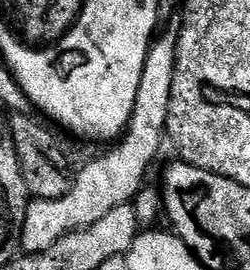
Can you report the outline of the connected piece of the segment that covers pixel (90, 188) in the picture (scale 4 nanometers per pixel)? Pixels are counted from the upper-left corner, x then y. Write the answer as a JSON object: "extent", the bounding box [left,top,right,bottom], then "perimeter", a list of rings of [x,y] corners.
{"extent":[21,31,179,254],"perimeter":[[[177,31],[164,32],[150,45],[150,53],[146,55],[144,62],[144,74],[140,78],[140,90],[136,96],[136,106],[130,119],[130,126],[121,139],[111,147],[115,148],[111,152],[104,153],[103,156],[96,157],[91,164],[84,165],[82,169],[79,167],[74,178],[74,184],[68,190],[68,194],[64,194],[64,198],[56,198],[55,200],[31,199],[30,205],[26,207],[26,221],[22,227],[21,251],[23,253],[29,254],[48,250],[48,246],[60,242],[65,236],[81,228],[92,226],[92,222],[100,222],[100,218],[104,218],[104,214],[116,210],[116,206],[131,203],[147,183],[146,175],[150,172],[150,163],[159,159],[158,151],[160,150],[162,135],[167,131],[166,123],[170,117],[170,95],[174,85],[174,71],[178,66],[179,33]]]}

